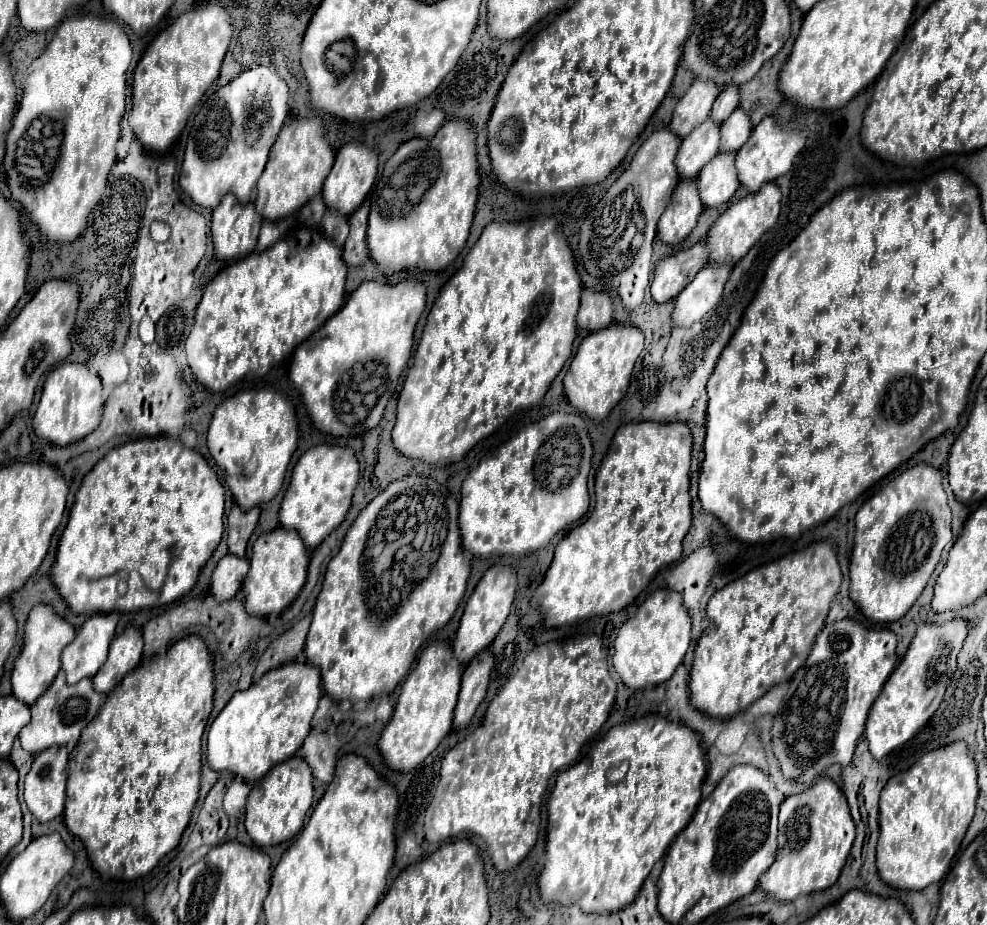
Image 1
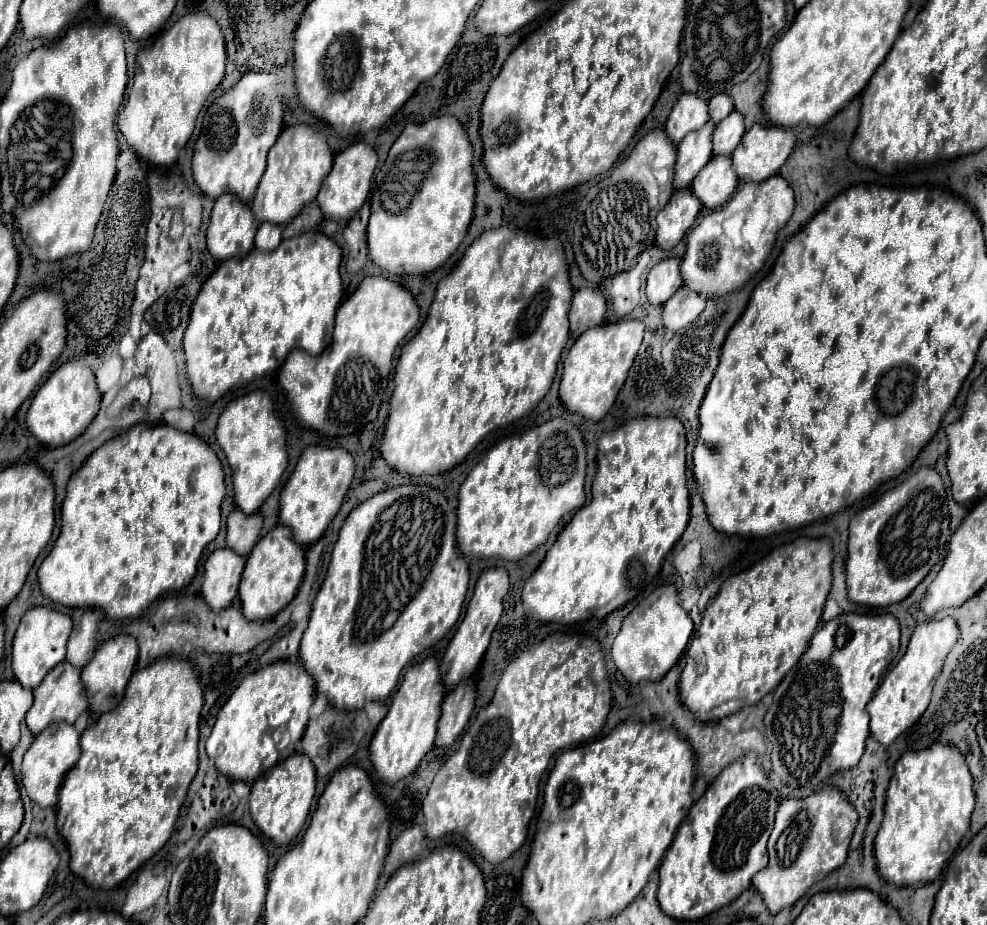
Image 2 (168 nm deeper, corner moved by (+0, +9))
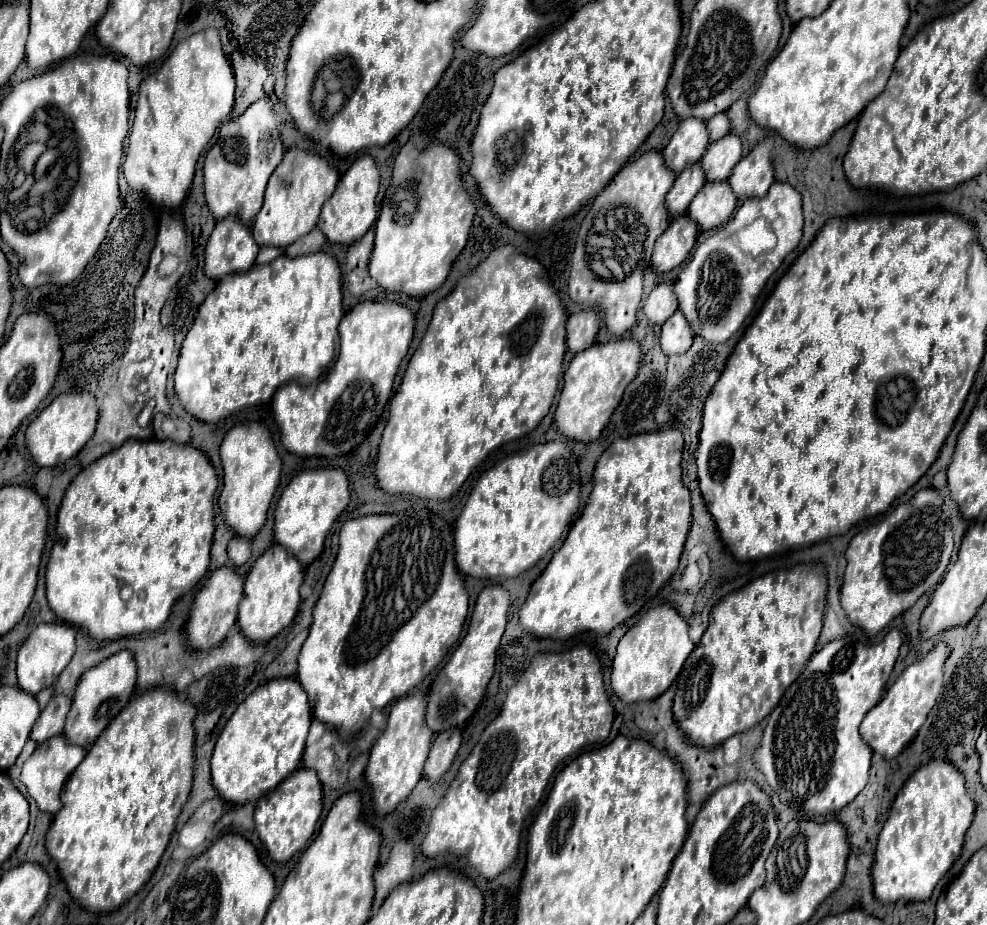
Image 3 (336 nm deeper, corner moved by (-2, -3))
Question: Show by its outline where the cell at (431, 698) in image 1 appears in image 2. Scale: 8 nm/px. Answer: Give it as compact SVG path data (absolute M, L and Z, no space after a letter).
M426 658L422 664L416 664L406 670L402 684L392 698L388 714L380 722L370 744L370 760L378 776L386 784L396 784L408 774L412 774L424 754L434 746L444 694L446 688L444 684L440 684L440 670L436 658Z

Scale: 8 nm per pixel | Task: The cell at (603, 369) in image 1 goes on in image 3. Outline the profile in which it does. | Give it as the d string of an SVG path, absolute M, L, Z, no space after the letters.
M618 338L606 344L594 344L578 352L564 372L564 388L554 412L558 432L580 442L592 442L608 424L612 412L622 400L624 388L636 378L642 348L634 338Z

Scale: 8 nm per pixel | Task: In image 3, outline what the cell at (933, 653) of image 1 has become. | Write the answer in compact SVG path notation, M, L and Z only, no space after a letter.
M938 642L920 662L906 668L900 678L886 690L884 698L864 716L860 724L860 736L862 740L866 740L866 744L870 744L874 752L884 756L886 760L892 760L916 736L944 686L944 662L948 660L948 656L950 648L944 642Z

